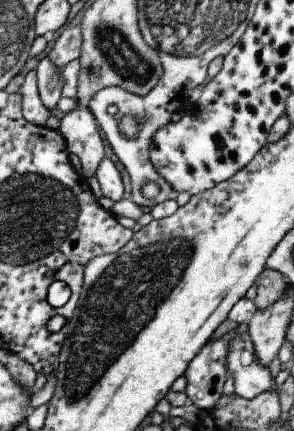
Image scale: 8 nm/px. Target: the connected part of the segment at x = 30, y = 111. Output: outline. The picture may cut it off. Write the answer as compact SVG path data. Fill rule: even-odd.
M28 71L24 77L24 83L20 86L18 93L21 101L21 115L26 119L27 123L32 125L44 126L46 119L49 117L49 111L44 109L44 105L40 102L37 86L36 71Z

